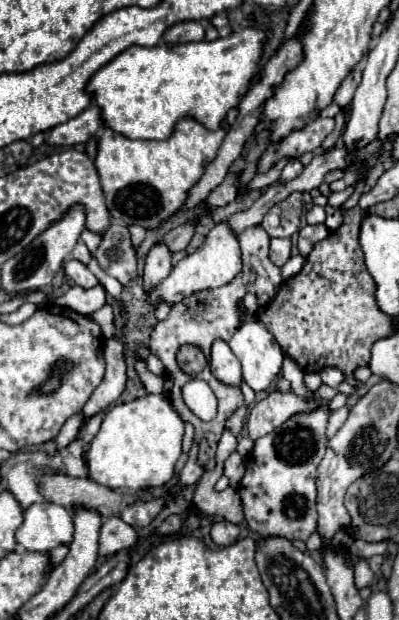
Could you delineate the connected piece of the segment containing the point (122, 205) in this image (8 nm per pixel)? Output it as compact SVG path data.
M180 119L174 135L166 141L132 141L104 127L98 139L94 165L98 169L110 217L144 229L158 229L164 225L182 209L188 191L200 181L206 165L216 157L225 135L222 128L208 131L194 119Z

